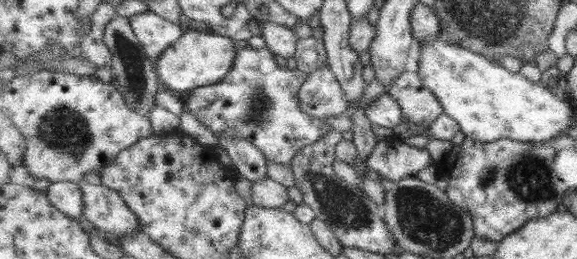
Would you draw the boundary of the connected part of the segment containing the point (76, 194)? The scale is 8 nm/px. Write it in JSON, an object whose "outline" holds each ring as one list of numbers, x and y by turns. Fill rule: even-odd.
{"outline":[[55,182,45,191,50,202,64,214,78,219,83,217,83,190,77,182]]}

